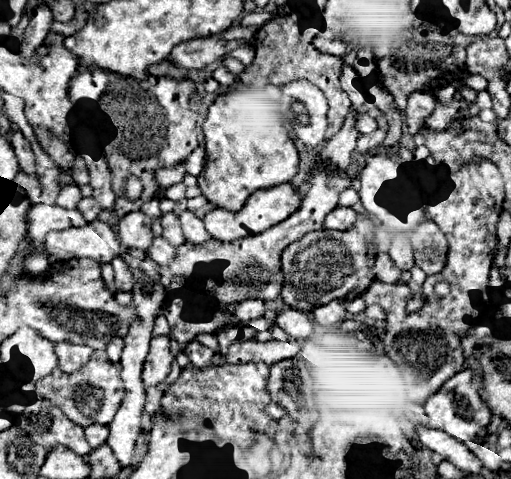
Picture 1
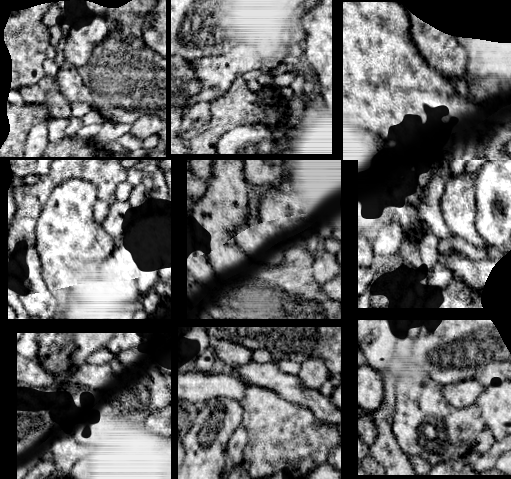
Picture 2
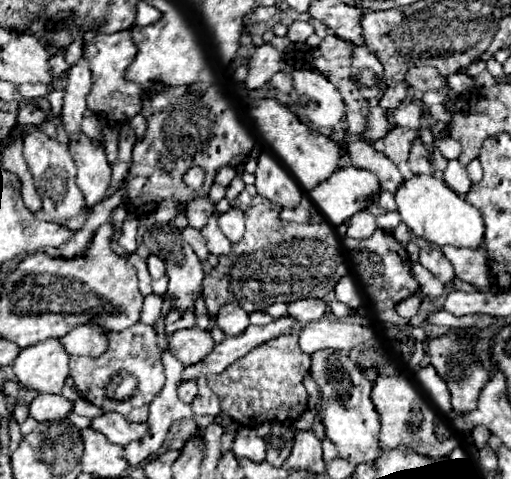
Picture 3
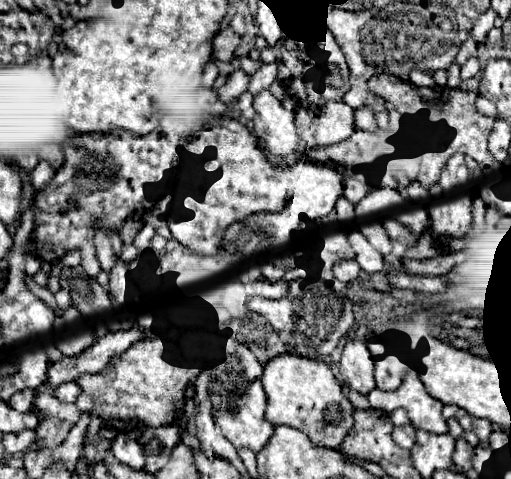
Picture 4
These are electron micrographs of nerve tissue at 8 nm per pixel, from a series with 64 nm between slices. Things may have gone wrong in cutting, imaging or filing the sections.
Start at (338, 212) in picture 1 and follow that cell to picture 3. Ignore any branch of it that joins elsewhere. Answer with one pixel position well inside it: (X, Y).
(361, 226)

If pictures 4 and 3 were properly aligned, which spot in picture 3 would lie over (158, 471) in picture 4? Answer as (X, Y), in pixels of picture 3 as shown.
(283, 463)

